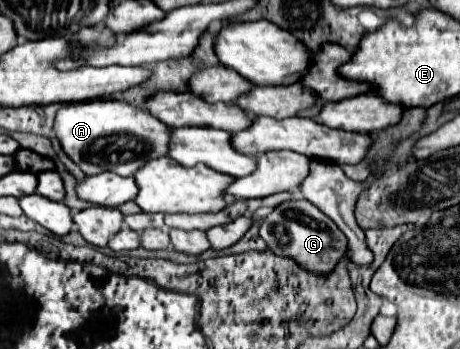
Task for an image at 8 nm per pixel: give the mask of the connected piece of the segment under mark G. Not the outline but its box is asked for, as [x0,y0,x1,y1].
[260,201,348,277]

